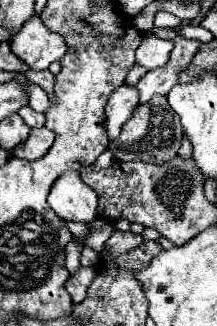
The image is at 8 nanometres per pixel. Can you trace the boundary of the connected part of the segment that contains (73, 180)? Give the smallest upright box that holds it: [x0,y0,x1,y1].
[48,171,98,225]

